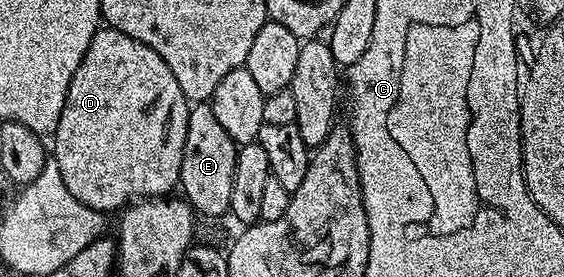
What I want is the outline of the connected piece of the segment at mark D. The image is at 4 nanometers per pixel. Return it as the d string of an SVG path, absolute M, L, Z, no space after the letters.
M99 27L96 35L92 35L92 43L88 43L88 51L84 51L84 59L80 59L80 67L76 67L76 75L72 75L72 83L64 99L64 111L60 111L58 126L52 135L52 159L60 167L60 175L64 175L64 187L68 187L68 191L72 191L72 195L76 195L80 203L103 215L109 214L109 209L121 211L136 201L173 194L180 179L180 159L184 159L184 135L188 135L190 106L191 102L187 101L184 91L180 91L180 83L176 83L176 75L168 71L168 63L164 63L164 59L160 59L160 55L156 55L152 47L115 29Z

